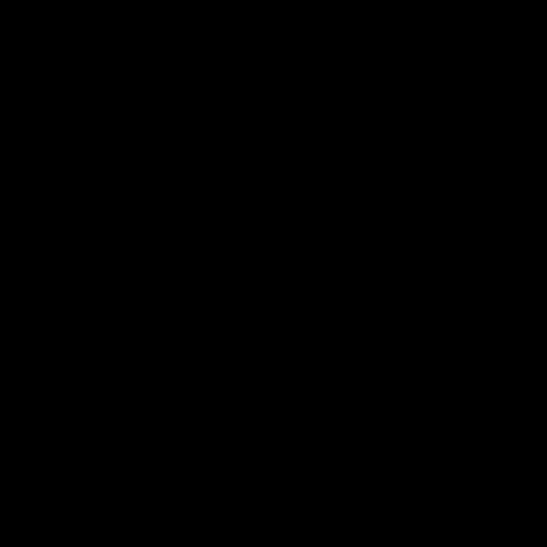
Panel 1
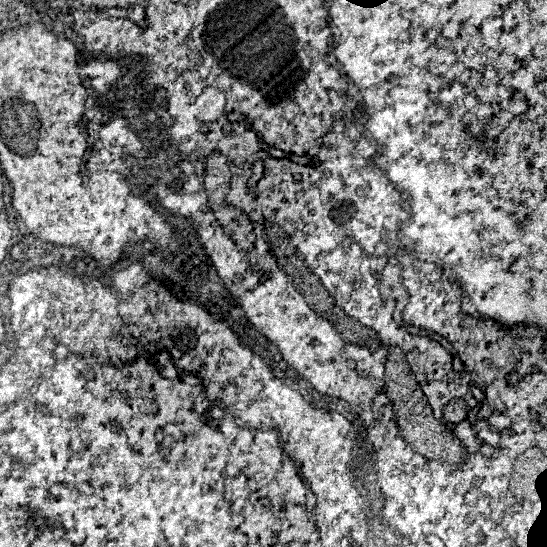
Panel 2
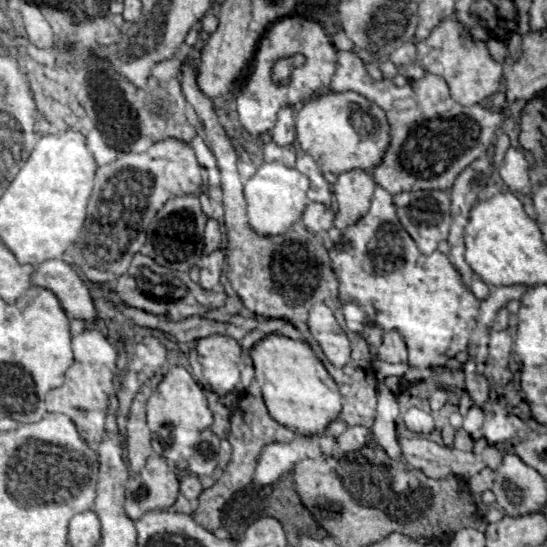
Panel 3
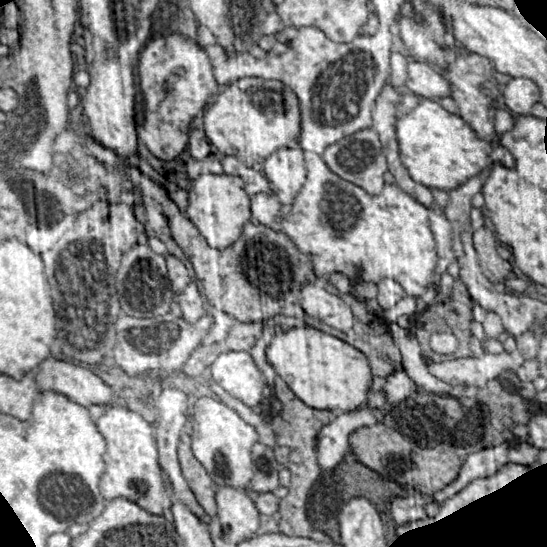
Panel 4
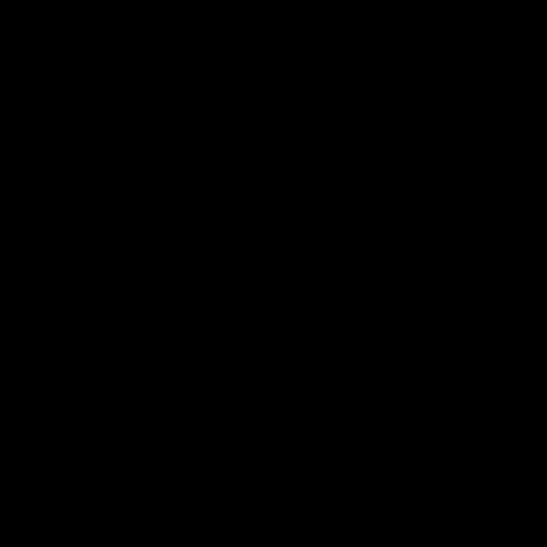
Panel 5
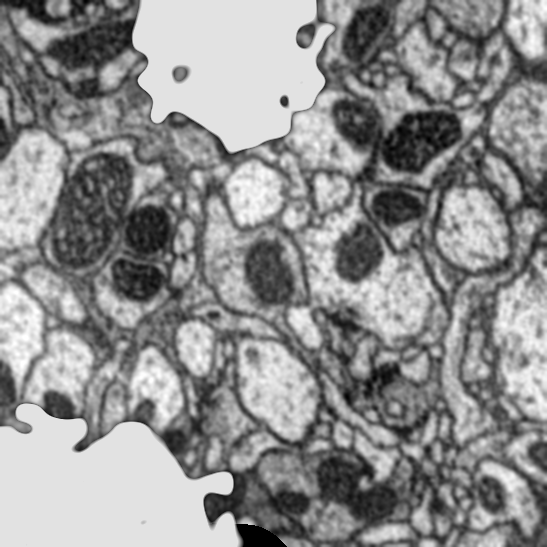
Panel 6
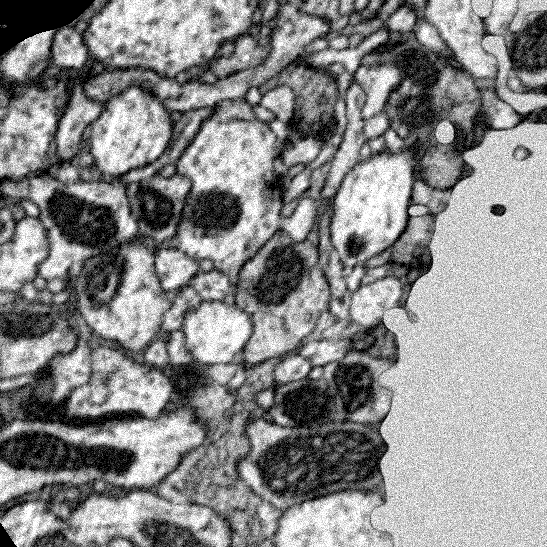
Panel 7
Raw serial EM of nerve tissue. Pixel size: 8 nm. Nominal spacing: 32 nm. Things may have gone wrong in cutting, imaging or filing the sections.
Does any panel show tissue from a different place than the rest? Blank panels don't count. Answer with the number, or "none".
2

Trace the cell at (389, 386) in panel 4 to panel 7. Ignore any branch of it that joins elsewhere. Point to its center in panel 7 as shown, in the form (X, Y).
(376, 126)

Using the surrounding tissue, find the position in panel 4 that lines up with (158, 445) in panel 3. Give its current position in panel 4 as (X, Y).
(220, 480)

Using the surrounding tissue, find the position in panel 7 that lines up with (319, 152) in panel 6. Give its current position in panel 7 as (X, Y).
(146, 299)

